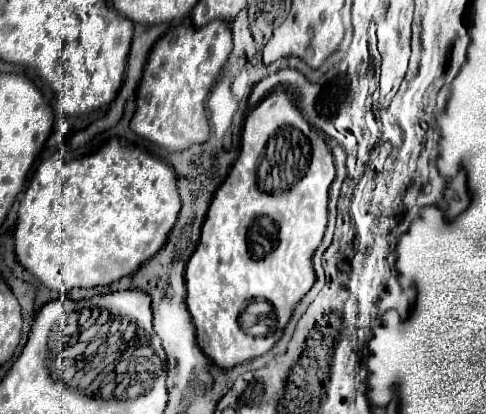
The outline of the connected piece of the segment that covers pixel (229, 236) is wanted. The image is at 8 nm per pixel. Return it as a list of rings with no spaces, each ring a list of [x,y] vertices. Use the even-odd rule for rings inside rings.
[[[270,93],[248,117],[242,131],[240,157],[234,161],[226,181],[218,187],[206,213],[200,243],[186,265],[188,309],[196,325],[196,337],[202,351],[222,369],[232,369],[244,361],[264,355],[282,337],[286,323],[298,301],[312,289],[316,273],[312,255],[326,231],[328,189],[334,181],[334,159],[324,137],[310,127],[298,107],[286,93]],[[274,139],[274,159],[266,157],[266,147]],[[250,301],[268,301],[274,309],[274,329],[266,337],[250,337],[240,325],[240,315]]]

